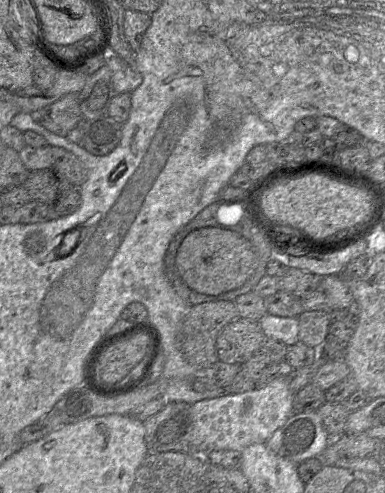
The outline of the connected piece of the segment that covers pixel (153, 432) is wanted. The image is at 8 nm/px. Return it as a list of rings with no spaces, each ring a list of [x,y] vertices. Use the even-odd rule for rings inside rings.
[[[185,402],[165,403],[159,412],[144,422],[148,453],[193,453],[192,445],[186,439],[190,405]]]

